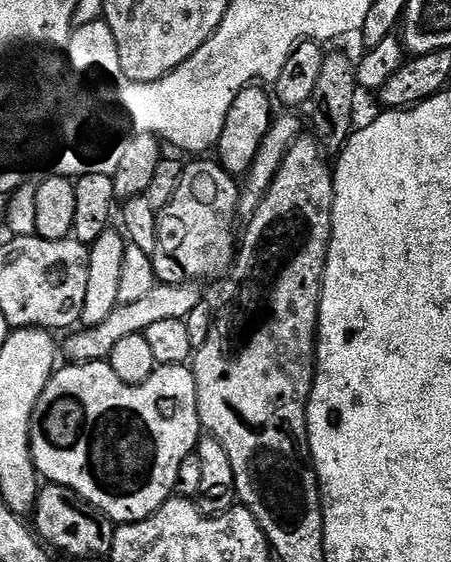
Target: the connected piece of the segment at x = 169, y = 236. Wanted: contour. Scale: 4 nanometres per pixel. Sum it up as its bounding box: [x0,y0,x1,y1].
[152,157,239,283]

